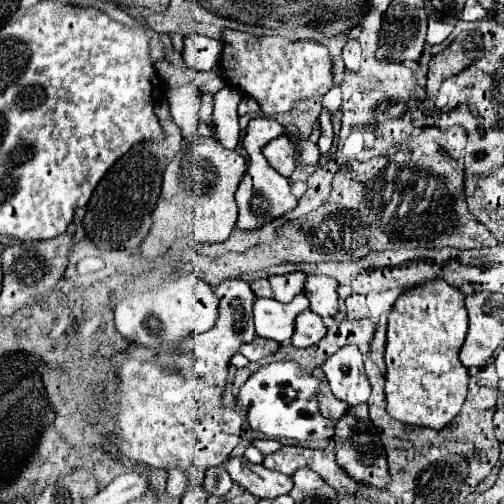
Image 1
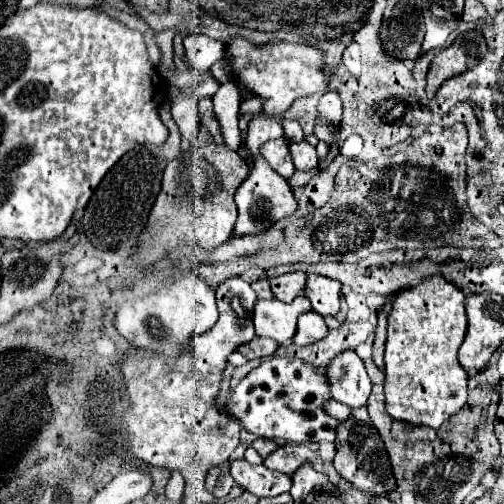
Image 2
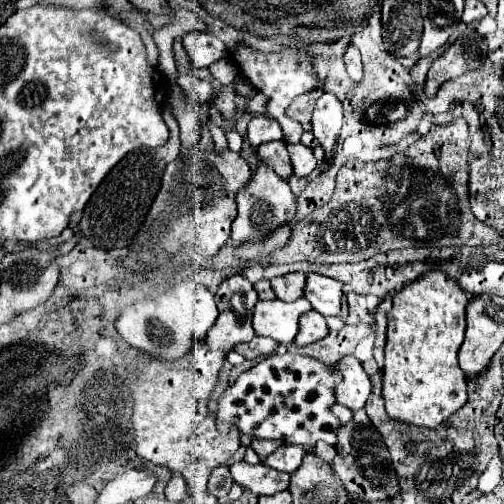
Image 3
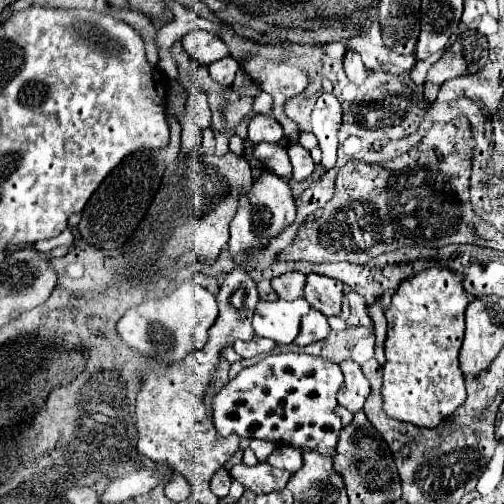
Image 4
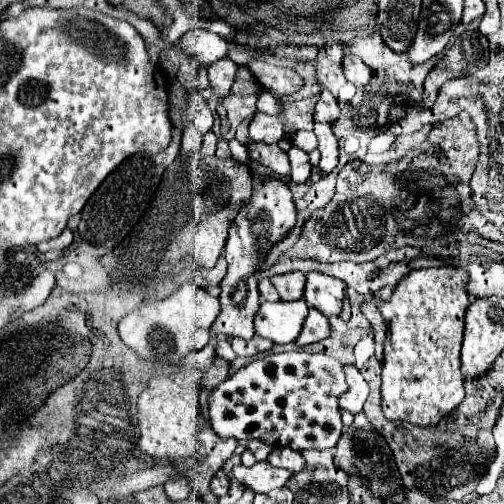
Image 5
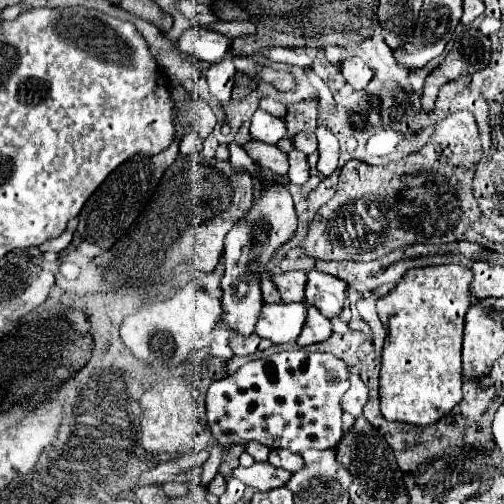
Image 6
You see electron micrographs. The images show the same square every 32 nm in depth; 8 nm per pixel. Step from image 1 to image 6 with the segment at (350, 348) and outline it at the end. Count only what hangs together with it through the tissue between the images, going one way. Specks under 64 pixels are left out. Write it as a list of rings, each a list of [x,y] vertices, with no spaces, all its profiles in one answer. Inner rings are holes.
[[[348,370],[348,380],[350,380],[350,388],[342,396],[340,404],[342,404],[344,412],[350,412],[352,416],[358,416],[358,414],[362,414],[362,406],[368,400],[368,386],[362,382],[360,374],[356,374],[354,370]]]

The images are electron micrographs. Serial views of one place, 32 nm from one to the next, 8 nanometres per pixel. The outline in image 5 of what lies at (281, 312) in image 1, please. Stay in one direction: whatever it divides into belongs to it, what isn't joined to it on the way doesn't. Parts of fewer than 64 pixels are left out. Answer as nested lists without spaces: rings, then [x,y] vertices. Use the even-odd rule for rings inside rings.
[[[306,300],[262,302],[254,318],[254,330],[258,336],[274,340],[276,344],[290,344],[298,338],[306,314]]]

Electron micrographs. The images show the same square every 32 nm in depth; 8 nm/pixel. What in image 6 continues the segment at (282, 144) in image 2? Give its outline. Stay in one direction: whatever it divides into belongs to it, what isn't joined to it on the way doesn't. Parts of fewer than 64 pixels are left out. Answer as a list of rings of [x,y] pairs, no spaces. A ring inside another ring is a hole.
[[[248,142],[244,144],[248,156],[260,164],[262,168],[272,170],[278,176],[286,176],[288,174],[288,154],[282,152],[276,144],[264,144],[264,142]]]

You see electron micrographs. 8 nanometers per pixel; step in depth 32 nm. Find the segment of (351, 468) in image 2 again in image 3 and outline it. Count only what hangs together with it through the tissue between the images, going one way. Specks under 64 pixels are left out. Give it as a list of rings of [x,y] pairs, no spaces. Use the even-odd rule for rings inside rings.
[[[364,410],[354,412],[352,422],[340,426],[332,468],[334,468],[336,476],[346,484],[346,488],[352,494],[362,496],[368,502],[386,500],[386,498],[392,498],[398,494],[398,478],[396,478],[394,468],[392,468],[388,448],[382,442],[376,428],[372,426],[372,422],[368,420]]]

